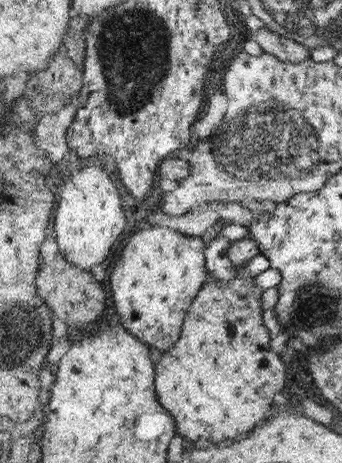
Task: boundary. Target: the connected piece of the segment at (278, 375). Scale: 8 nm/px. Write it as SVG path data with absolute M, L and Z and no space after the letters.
M235 272L234 278L228 282L222 283L222 280L209 280L204 289L198 294L195 302L191 307L189 317L184 326L183 337L176 346L172 347L172 351L167 351L162 356L162 361L158 365L158 387L160 387L160 401L176 415L178 423L180 423L180 435L190 441L198 441L198 439L207 439L217 444L225 445L233 442L234 438L241 431L254 429L256 425L263 422L271 410L272 398L276 393L280 393L286 387L286 363L282 361L282 357L270 349L270 333L264 327L264 309L262 309L262 293L264 288L255 283L254 276L244 276Z

